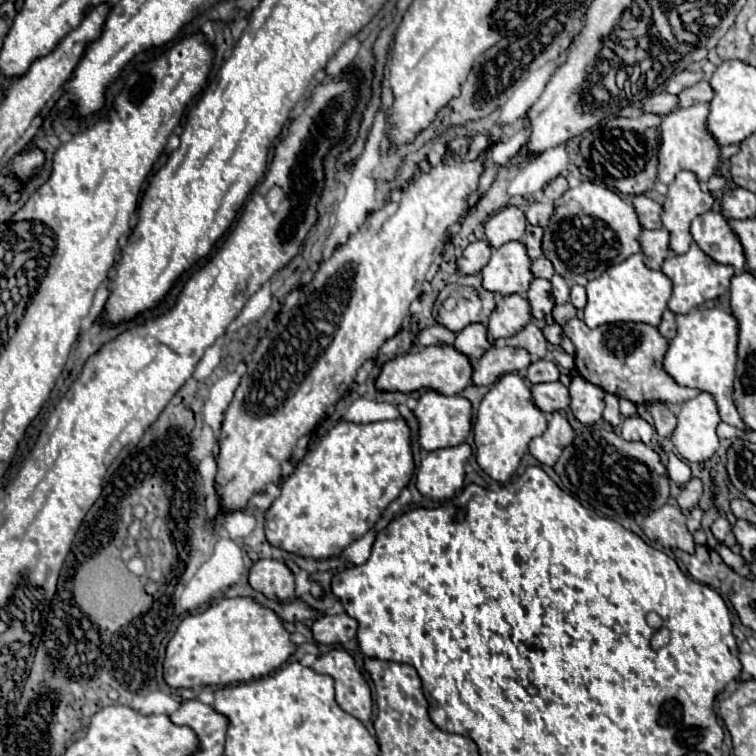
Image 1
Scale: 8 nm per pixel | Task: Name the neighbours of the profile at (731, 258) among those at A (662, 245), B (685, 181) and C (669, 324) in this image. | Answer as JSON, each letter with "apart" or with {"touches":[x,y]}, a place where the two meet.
{"A":"apart","B":{"touches":[693,220]},"C":"apart"}

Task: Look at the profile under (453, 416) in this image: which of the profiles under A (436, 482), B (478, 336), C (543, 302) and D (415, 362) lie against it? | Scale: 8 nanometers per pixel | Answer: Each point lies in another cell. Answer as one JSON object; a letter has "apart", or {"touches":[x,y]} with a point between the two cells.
{"A":{"touches":[446,447]},"B":"apart","C":"apart","D":{"touches":[443,393]}}

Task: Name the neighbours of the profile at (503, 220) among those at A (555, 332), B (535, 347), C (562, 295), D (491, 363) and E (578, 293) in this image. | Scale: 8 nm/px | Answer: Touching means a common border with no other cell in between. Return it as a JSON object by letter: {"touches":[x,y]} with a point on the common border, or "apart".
{"A":"apart","B":"apart","C":"apart","D":"apart","E":"apart"}

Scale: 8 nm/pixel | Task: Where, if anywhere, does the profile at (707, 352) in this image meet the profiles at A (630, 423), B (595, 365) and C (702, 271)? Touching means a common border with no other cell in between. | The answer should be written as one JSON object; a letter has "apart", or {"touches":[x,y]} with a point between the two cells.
{"A":"apart","B":{"touches":[673,377]},"C":{"touches":[689,310]}}

